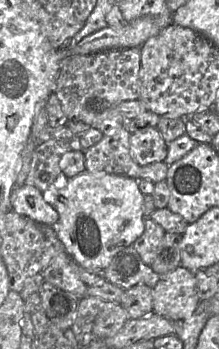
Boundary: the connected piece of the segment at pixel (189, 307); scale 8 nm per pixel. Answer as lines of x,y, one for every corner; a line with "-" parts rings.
180,265
162,277
155,277
152,297
154,313
182,322
194,313
200,303
195,273

